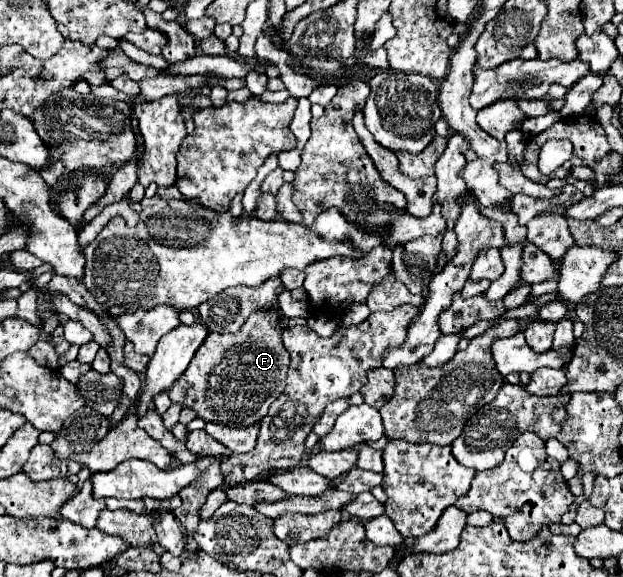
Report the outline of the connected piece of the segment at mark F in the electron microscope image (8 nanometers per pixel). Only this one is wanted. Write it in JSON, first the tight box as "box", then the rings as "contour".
{"box":[168,309,290,427],"contour":[[[264,309],[250,315],[238,333],[210,333],[202,349],[198,349],[198,357],[194,357],[186,373],[168,389],[170,399],[184,403],[198,417],[212,423],[230,427],[258,423],[286,387],[290,357],[282,345],[282,329],[280,311]]]}

